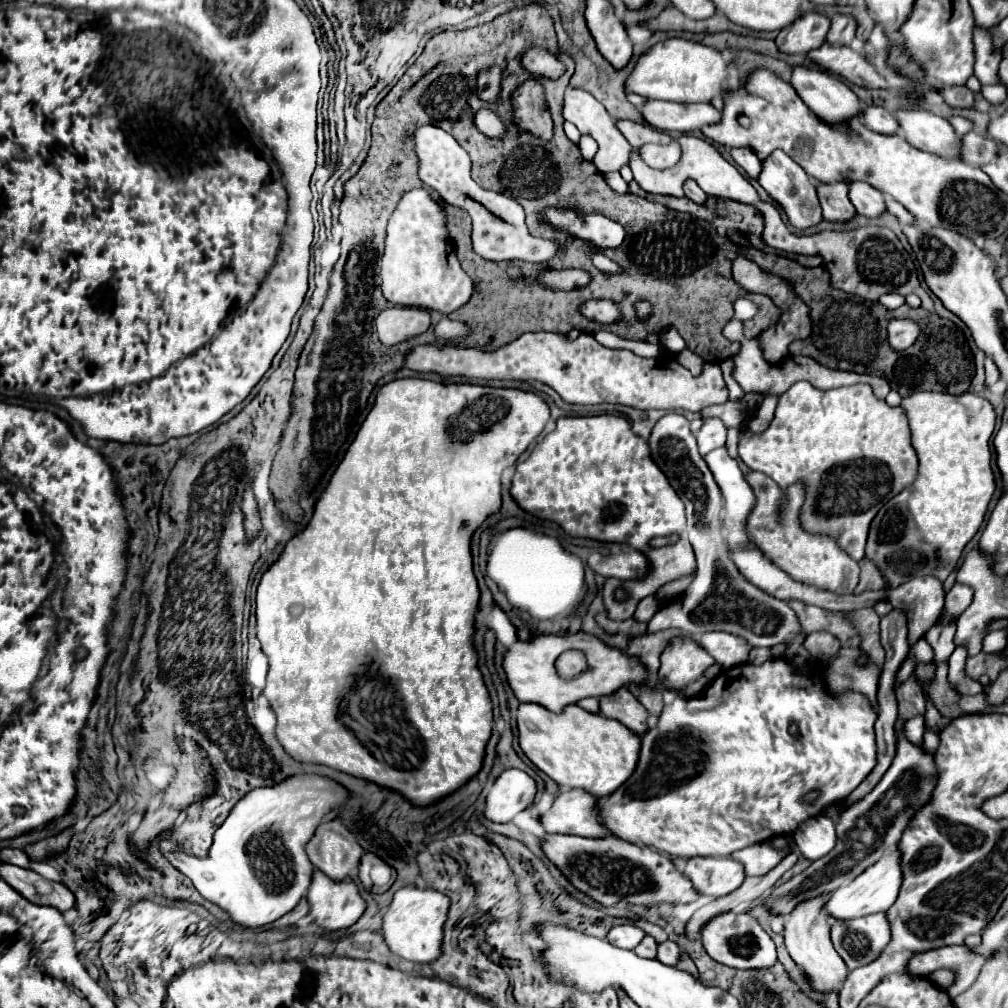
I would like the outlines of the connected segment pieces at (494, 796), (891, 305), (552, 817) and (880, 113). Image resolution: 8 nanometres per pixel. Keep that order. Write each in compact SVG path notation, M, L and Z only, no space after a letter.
M505 770L493 784L485 802L485 816L493 822L511 822L535 798L537 784L523 770Z
M885 294L885 296L879 298L879 302L881 302L887 310L895 310L895 308L899 308L899 306L905 302L905 298L899 296L899 294Z
M585 790L561 792L551 810L541 816L541 824L549 834L577 834L585 838L613 836L599 816L599 800Z
M865 106L863 110L863 120L867 124L867 128L871 128L873 132L891 136L895 132L899 132L899 120L895 114L887 112L885 108L879 106Z

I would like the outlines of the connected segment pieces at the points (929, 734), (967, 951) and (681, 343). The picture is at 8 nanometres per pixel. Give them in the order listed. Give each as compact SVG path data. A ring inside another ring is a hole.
M925 728L925 734L923 734L923 748L927 750L937 750L937 744L939 744L939 732L937 730L931 730L931 728Z
M961 944L961 946L943 946L927 952L919 952L909 962L909 972L917 976L929 976L935 970L947 968L953 972L955 980L945 990L949 998L953 1000L961 992L965 992L977 978L985 956L975 952L973 948Z
M668 328L661 332L660 341L661 345L671 353L679 353L686 348L685 341L679 335L676 328ZM674 330L674 331L672 331Z

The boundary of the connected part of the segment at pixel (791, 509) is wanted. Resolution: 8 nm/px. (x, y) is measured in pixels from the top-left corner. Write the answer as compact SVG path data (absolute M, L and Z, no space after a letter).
M761 472L745 474L747 484L751 486L757 502L747 516L745 530L751 540L775 566L779 566L793 580L815 586L833 594L853 594L859 584L859 564L851 560L831 538L807 534L797 520L799 508L803 504L803 486L793 484L787 490L781 490L769 476Z

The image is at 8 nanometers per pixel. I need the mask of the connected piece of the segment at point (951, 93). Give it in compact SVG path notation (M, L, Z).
M965 85L954 86L949 89L939 87L939 92L943 96L945 102L951 107L959 109L974 108L974 94Z

